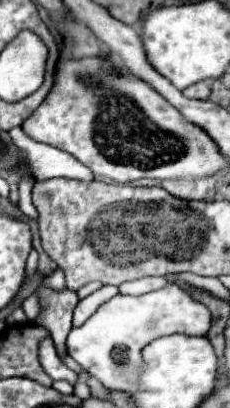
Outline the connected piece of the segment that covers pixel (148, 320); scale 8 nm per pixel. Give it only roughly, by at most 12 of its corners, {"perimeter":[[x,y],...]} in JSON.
{"perimeter":[[175,283],[103,303],[67,353],[107,389],[131,391],[141,349],[205,335],[211,313]]}

